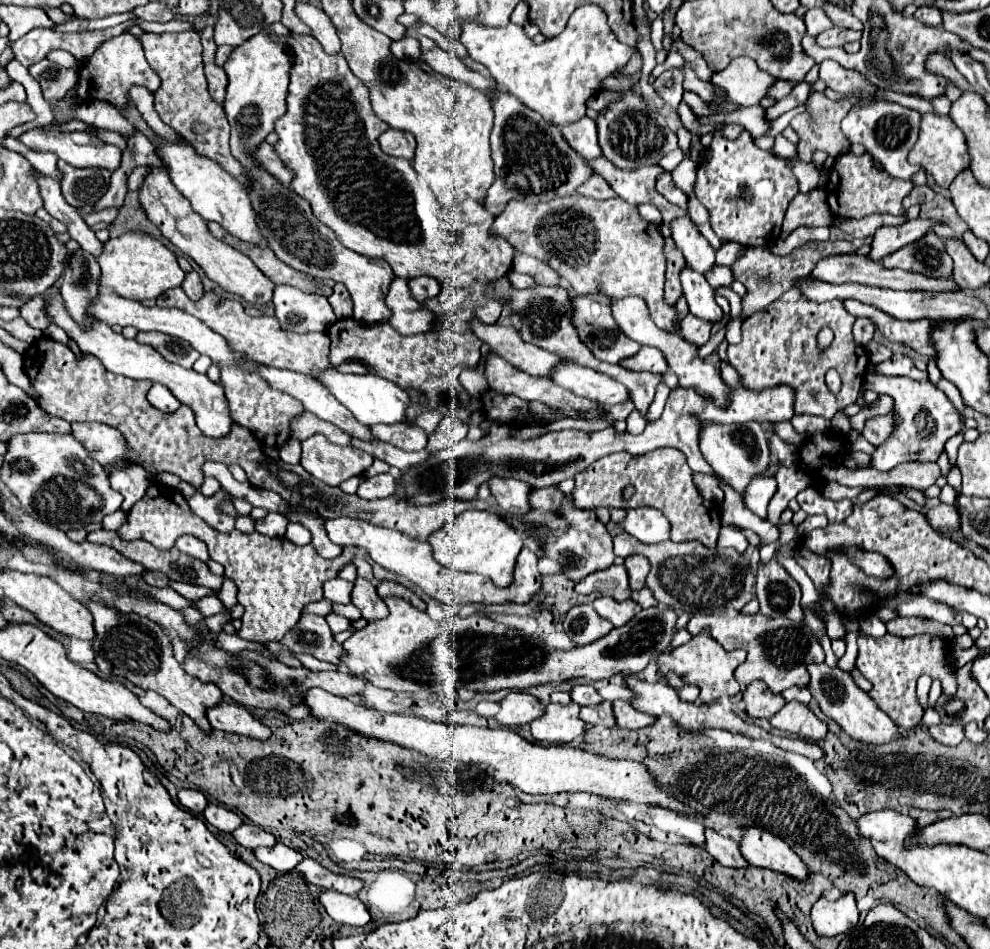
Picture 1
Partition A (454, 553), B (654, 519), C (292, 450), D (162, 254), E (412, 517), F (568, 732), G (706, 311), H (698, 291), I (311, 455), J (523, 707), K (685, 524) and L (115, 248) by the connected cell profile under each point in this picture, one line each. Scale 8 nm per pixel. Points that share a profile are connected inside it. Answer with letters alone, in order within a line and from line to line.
A
B
C
D L
E
F
G H
I
J
K

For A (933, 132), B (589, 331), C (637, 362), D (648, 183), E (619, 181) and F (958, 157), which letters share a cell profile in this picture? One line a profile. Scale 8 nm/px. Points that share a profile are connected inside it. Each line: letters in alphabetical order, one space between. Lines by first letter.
A F
B
C
D E

